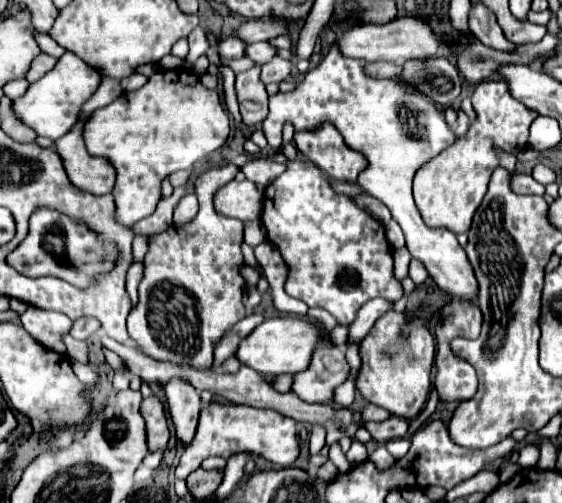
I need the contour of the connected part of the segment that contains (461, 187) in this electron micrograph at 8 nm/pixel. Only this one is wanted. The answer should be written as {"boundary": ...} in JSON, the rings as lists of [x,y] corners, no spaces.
{"boundary":[[[506,81],[478,83],[472,93],[472,105],[476,111],[476,121],[470,123],[468,133],[434,157],[434,161],[422,165],[414,177],[414,201],[426,225],[444,227],[456,235],[470,229],[472,217],[488,189],[488,179],[494,167],[498,167],[494,147],[508,153],[518,153],[518,141],[528,141],[528,129],[538,117],[534,109],[526,109],[526,105],[510,97],[510,87]]]}

